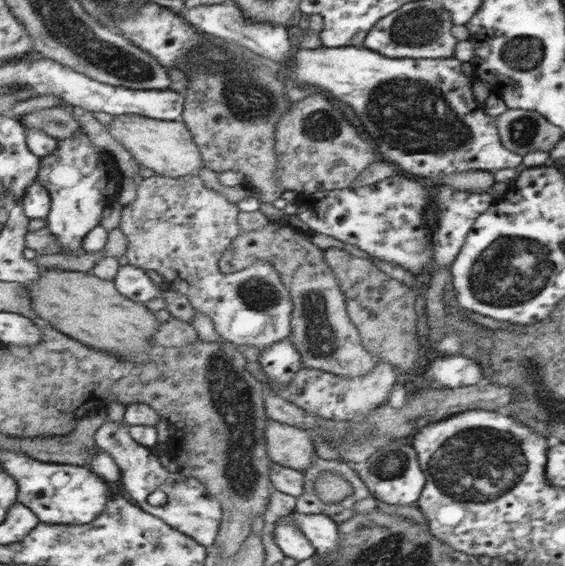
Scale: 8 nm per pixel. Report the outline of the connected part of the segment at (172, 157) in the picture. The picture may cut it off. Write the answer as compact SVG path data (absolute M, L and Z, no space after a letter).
M131 113L115 116L107 127L117 140L131 150L143 167L149 167L163 176L187 177L196 174L205 165L195 134L185 121L163 121Z

